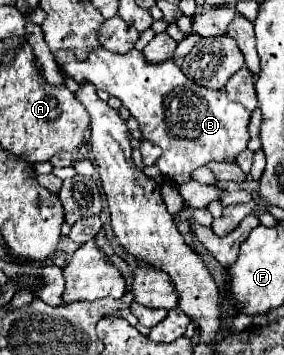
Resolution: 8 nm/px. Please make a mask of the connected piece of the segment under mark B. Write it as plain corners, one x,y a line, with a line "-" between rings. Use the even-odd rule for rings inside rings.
105,48
93,50
83,62
79,62
75,54
59,50
55,52
55,60
75,82
87,80
95,84
95,88
105,90
123,102
131,116
139,120
143,138
163,150
155,166
173,186
191,182
193,170
207,166
209,162
235,162
247,148
247,124
251,114
237,102
227,100
223,90
209,90
191,82
175,60
153,64
147,62
139,50
115,54

